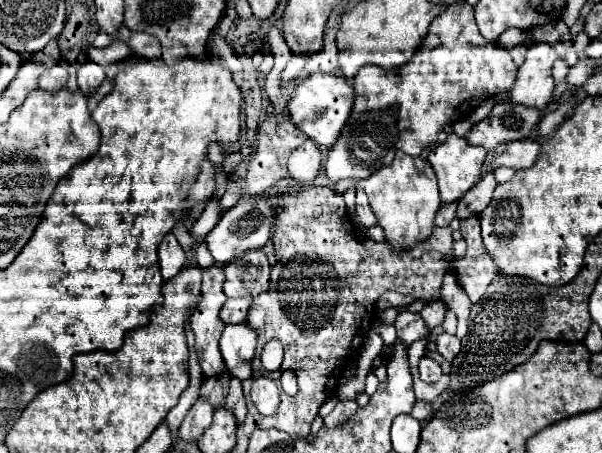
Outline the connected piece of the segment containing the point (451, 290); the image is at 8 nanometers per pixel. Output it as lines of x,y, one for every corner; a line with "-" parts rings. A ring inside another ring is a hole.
447,272
445,280
443,280
443,286
441,286
441,294
443,294
443,300
449,302
449,308
457,314
457,336
465,336
467,332
467,322
469,322
469,312
471,312
471,300
467,298
465,290
457,284
457,278
453,272

